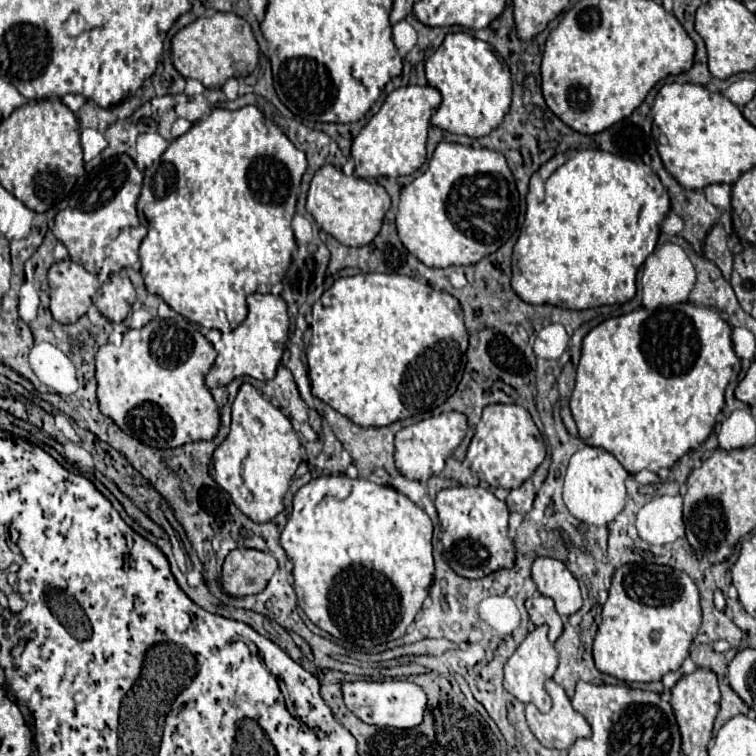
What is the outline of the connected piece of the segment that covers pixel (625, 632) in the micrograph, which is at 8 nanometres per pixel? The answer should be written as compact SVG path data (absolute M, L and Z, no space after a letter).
M654 563L622 565L602 607L602 623L594 639L596 667L626 683L660 681L668 671L678 671L688 657L700 619L698 587L684 571Z

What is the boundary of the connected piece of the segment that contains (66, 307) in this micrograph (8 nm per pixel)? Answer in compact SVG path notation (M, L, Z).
M64 259L48 271L50 311L58 323L76 323L92 305L98 289L98 277L82 265Z

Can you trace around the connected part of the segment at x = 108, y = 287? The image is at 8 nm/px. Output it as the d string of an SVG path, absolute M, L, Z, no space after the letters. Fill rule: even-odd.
M112 275L102 285L100 295L96 297L94 305L106 319L120 323L128 317L134 301L136 301L136 289L130 283L130 279L122 275Z

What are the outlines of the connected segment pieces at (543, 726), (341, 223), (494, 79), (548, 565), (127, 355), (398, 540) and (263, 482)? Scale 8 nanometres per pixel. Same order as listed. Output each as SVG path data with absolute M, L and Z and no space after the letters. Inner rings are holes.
M552 679L546 681L546 691L552 697L552 709L540 713L534 705L526 705L526 719L530 731L548 749L570 749L580 737L590 737L588 721L570 705L568 695Z
M334 165L320 167L310 181L306 211L316 219L320 229L324 229L328 235L348 247L362 247L372 243L388 209L390 197L382 185L368 183L366 179L354 175L348 177L342 173L342 169Z
M450 33L436 53L426 61L426 79L442 93L442 105L432 115L432 125L468 137L484 137L494 131L510 109L512 81L508 67L498 59L494 49L468 35Z
M538 557L532 565L532 579L542 595L554 599L556 611L562 617L570 617L582 607L580 585L562 561Z
M178 317L178 319L152 319L142 329L130 329L124 333L120 345L106 343L96 353L96 381L98 381L98 401L100 411L110 417L122 431L134 439L158 447L180 447L192 441L208 441L218 433L220 413L212 399L210 389L204 383L204 375L212 367L216 351L212 343L198 331L198 325Z
M322 475L312 479L310 483L306 483L304 487L298 489L298 493L294 495L294 507L292 507L292 515L280 535L280 545L286 551L288 559L294 563L292 569L292 577L294 577L294 591L298 595L298 605L302 607L302 611L308 615L308 619L318 625L320 629L328 631L332 637L336 639L344 639L356 647L368 649L374 645L382 645L386 641L398 639L406 633L406 627L414 621L414 615L420 611L422 601L428 597L428 589L432 583L432 575L434 575L434 559L432 559L432 521L430 517L424 513L424 509L420 509L416 503L412 503L406 495L398 493L392 487L384 487L384 485L376 485L368 479L350 479L346 475Z
M244 383L232 403L232 427L214 451L214 479L232 497L234 505L256 523L272 521L284 509L284 495L304 457L290 419L266 401L256 387Z

